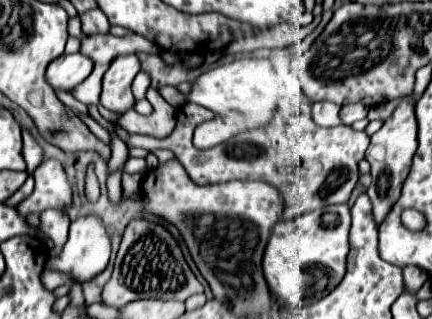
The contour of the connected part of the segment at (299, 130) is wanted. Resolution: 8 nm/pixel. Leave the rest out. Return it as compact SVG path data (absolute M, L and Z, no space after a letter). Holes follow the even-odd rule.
M185 103L177 109L177 125L171 135L157 139L151 135L127 135L117 127L119 137L131 147L143 147L147 151L169 149L177 161L185 167L191 181L197 185L215 185L233 179L255 179L277 187L285 197L285 211L281 219L295 219L305 211L315 211L323 205L347 203L353 187L357 185L357 165L365 157L369 137L365 131L353 131L351 127L319 127L313 123L309 111L291 113L289 109L277 109L271 123L255 129L247 129L229 141L211 149L197 149L193 145L193 131L203 121L215 119L215 113L193 103ZM329 177L329 191L321 191Z

